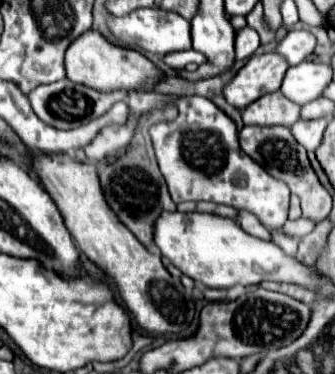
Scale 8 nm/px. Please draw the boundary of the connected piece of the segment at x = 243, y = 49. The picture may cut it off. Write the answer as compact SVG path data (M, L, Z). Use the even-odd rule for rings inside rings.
M245 26L237 32L237 38L235 38L235 54L237 54L237 60L245 60L249 56L253 56L253 52L257 50L259 46L259 34Z

